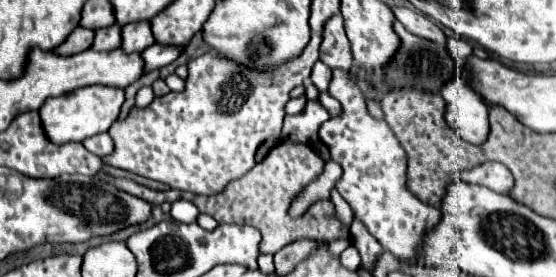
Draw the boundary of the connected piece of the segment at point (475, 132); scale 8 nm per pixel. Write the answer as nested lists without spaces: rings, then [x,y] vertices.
[[[458,62],[458,76],[440,90],[446,100],[446,122],[456,130],[460,138],[472,144],[482,144],[488,138],[488,108],[482,98],[472,92],[464,78],[460,78],[460,70],[464,62]]]

